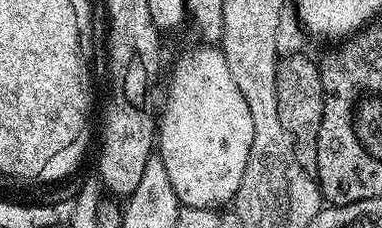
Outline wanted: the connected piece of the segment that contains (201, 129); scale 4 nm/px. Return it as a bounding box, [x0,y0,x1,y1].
[158,45,254,209]

